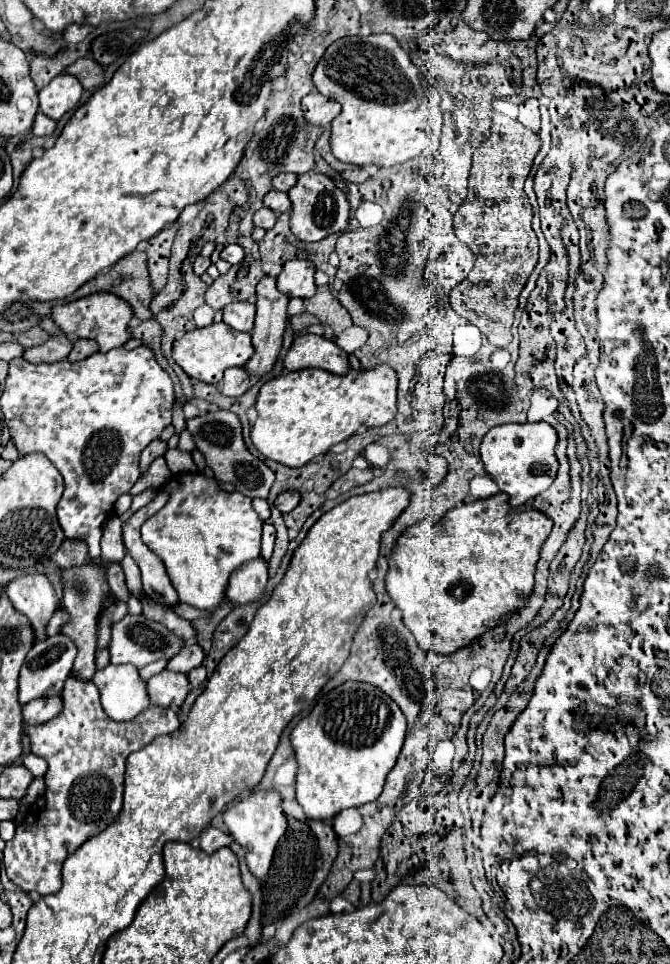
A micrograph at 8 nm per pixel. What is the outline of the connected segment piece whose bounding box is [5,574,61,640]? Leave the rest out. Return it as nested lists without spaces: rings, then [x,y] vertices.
[[[25,574],[11,580],[5,588],[15,610],[23,612],[35,632],[37,640],[45,640],[45,626],[59,608],[59,598],[45,574]]]

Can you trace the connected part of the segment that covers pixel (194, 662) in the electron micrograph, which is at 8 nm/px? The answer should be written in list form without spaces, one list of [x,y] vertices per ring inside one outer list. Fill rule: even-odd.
[[[189,642],[177,656],[173,656],[169,662],[167,662],[167,670],[171,670],[171,672],[181,672],[181,674],[187,674],[189,670],[193,670],[193,668],[197,668],[197,666],[201,666],[201,662],[203,662],[203,658],[205,658],[205,654],[203,654],[203,650],[201,650],[201,646],[199,644],[195,644],[195,642]]]

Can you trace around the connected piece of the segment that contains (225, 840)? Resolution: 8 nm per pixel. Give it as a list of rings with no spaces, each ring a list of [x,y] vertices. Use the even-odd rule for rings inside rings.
[[[207,826],[201,834],[199,834],[199,848],[207,854],[213,854],[215,850],[223,848],[223,846],[229,846],[233,842],[233,836],[231,834],[225,834],[213,826]]]

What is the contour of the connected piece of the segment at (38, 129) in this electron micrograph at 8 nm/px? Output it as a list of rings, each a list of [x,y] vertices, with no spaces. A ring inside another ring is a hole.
[[[39,112],[33,122],[33,136],[51,136],[53,130],[55,130],[55,122]]]

